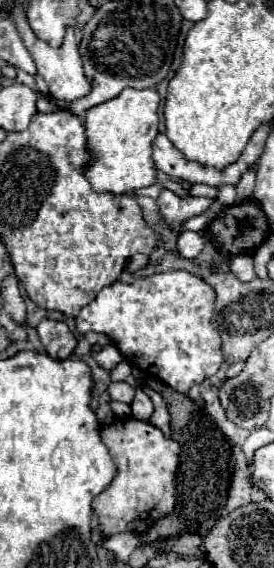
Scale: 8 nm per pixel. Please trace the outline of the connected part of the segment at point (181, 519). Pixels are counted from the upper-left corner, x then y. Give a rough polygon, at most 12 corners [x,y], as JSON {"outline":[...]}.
{"outline":[[160,379],[180,443],[176,509],[140,535],[204,535],[224,509],[232,445],[202,405]]}

